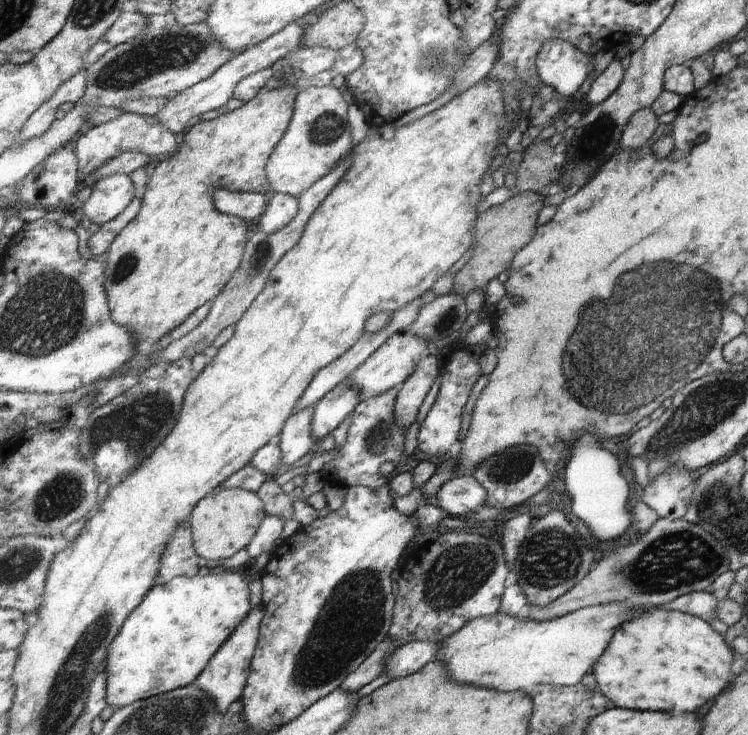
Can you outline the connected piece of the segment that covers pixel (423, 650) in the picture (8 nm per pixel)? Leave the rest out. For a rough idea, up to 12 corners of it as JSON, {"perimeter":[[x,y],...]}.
{"perimeter":[[413,641],[386,658],[384,674],[394,681],[437,660],[441,645]]}

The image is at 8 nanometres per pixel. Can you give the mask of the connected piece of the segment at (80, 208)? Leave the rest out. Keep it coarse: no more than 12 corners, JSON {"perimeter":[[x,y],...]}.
{"perimeter":[[114,174],[92,188],[75,214],[103,224],[135,200],[130,175]]}

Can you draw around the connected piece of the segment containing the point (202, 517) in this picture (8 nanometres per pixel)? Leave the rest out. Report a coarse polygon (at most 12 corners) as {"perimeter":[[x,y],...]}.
{"perimeter":[[245,489],[215,491],[188,523],[210,564],[257,536],[266,506]]}

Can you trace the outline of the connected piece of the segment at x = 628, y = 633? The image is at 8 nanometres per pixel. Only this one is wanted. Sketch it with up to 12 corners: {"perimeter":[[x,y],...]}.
{"perimeter":[[652,607],[592,672],[615,706],[693,712],[727,688],[731,646]]}

